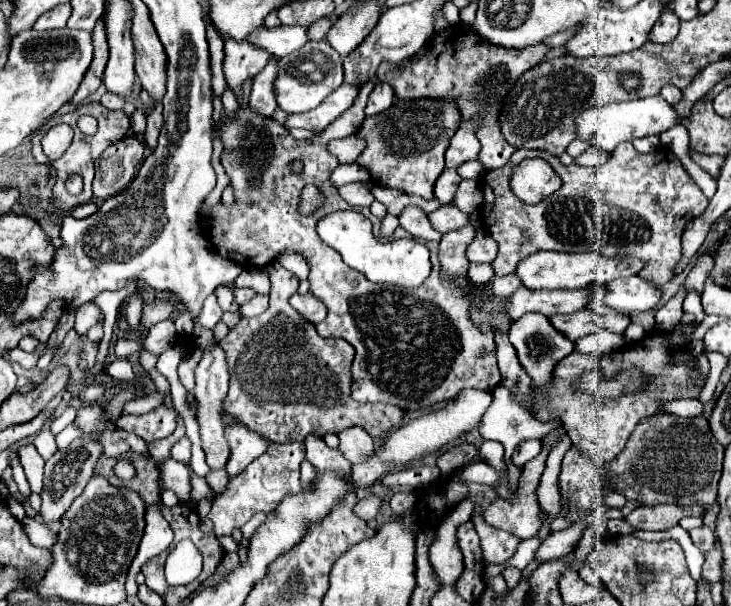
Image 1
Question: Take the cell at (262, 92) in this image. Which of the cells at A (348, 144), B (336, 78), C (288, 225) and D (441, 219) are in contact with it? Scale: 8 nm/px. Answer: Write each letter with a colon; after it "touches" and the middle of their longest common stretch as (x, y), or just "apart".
A: apart
B: touches (274, 83)
C: touches (256, 112)
D: apart

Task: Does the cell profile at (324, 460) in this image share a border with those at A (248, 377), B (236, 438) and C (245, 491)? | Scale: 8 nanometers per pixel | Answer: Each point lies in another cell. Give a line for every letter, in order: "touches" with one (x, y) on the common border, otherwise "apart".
A: touches (312, 434)
B: apart
C: touches (305, 450)

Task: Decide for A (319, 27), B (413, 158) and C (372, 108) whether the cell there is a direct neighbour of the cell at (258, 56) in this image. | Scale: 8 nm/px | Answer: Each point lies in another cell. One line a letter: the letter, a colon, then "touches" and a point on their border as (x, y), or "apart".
A: apart
B: apart
C: apart

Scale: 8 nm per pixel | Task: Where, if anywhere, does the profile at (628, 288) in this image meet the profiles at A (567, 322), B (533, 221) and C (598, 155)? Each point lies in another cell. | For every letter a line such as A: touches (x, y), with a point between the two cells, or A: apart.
A: touches (615, 310)
B: touches (646, 278)
C: apart

